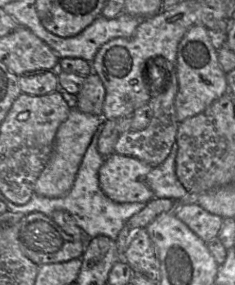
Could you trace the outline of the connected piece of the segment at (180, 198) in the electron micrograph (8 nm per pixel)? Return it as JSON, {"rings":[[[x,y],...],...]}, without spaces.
{"rings":[[[177,142],[174,143],[171,152],[169,156],[166,158],[166,160],[158,165],[157,167],[154,167],[147,175],[146,182],[148,186],[151,188],[151,190],[154,193],[154,198],[169,198],[173,199],[177,202],[186,202],[193,199],[193,196],[191,195],[185,187],[182,185],[182,183],[179,181],[176,175],[176,157],[178,153],[178,144]]]}

